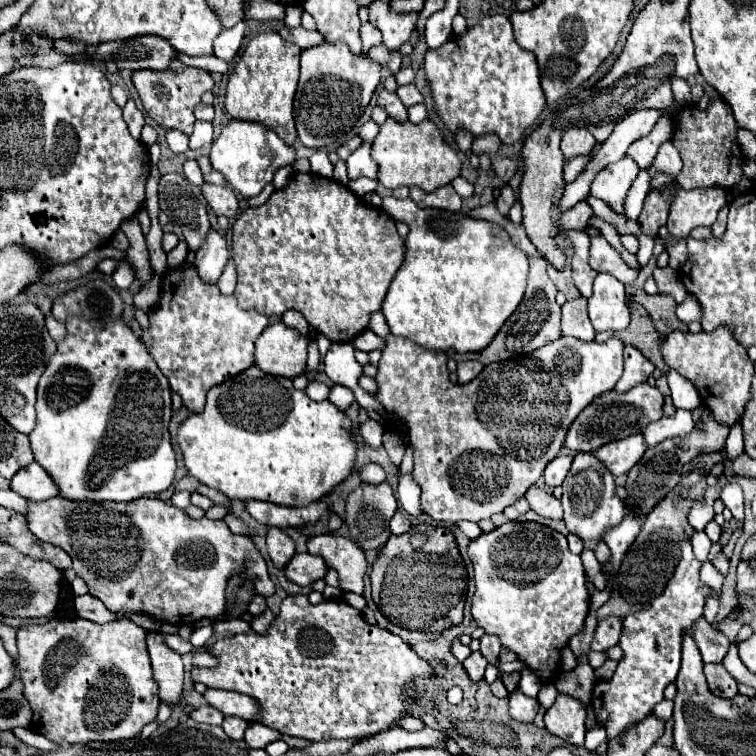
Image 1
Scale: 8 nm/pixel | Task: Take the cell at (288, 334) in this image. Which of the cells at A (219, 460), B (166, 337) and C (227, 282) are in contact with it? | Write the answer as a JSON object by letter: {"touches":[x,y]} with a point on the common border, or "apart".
{"A":{"touches":[272,374]},"B":{"touches":[255,342]},"C":"apart"}

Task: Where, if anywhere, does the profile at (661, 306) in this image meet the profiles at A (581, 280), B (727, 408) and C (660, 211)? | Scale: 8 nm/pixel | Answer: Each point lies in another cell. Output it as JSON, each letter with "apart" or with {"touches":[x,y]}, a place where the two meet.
{"A":"apart","B":{"touches":[672,331]},"C":"apart"}

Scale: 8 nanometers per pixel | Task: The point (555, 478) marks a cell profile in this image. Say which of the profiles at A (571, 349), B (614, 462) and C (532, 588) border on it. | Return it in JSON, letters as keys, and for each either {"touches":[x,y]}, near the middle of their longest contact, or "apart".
{"A":{"touches":[549,462]},"B":"apart","C":"apart"}

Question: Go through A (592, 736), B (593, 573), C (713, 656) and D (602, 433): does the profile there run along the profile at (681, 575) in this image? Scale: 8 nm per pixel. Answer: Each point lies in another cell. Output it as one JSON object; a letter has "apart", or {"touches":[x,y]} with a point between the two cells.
{"A":{"touches":[604,728]},"B":"apart","C":{"touches":[694,625]},"D":"apart"}

